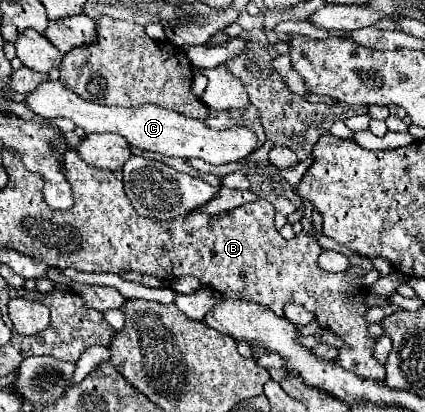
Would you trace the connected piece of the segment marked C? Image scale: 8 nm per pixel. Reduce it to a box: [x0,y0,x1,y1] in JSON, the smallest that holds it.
[25,80,257,164]

